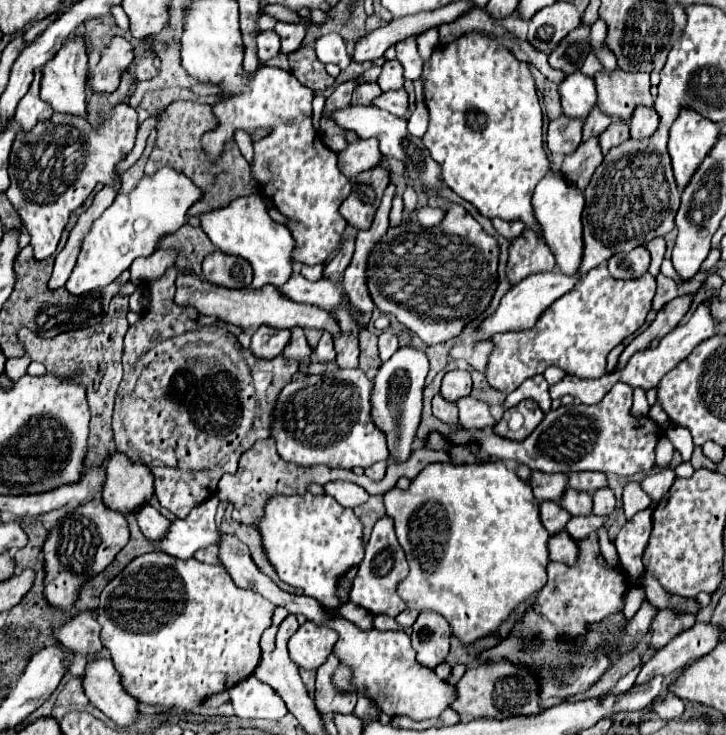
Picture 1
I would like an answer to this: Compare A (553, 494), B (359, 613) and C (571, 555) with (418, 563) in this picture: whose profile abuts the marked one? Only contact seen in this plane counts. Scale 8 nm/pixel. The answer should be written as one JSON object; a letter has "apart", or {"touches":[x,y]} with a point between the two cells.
{"A":{"touches":[533,493]},"B":"apart","C":{"touches":[547,549]}}

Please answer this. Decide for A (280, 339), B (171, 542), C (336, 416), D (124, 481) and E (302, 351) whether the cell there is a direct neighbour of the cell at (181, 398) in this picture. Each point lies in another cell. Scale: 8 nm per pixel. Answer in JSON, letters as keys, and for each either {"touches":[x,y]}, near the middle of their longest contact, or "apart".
{"A":{"touches":[262,358]},"B":{"touches":[196,506]},"C":{"touches":[275,403]},"D":{"touches":[139,462]},"E":{"touches":[291,361]}}

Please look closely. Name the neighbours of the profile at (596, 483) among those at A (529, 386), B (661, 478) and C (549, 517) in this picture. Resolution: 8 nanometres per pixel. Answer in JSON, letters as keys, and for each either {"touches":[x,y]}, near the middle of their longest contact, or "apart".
{"A":"apart","B":"apart","C":"apart"}

